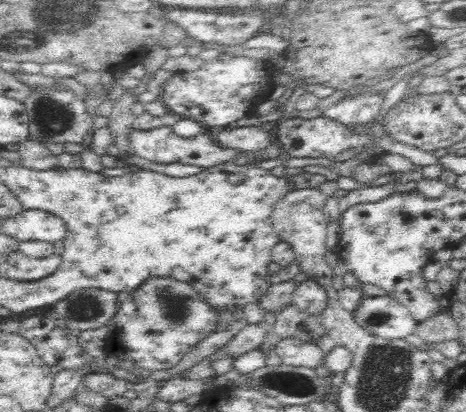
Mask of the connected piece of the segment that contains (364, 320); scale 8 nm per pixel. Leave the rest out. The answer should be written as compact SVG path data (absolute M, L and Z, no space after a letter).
M364 296L353 317L372 336L388 340L406 338L419 324L406 306L388 296Z

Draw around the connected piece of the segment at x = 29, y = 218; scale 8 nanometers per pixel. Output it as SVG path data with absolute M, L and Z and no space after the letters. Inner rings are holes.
M23 210L20 214L3 220L2 233L19 242L50 242L66 238L66 224L56 216L42 210Z

